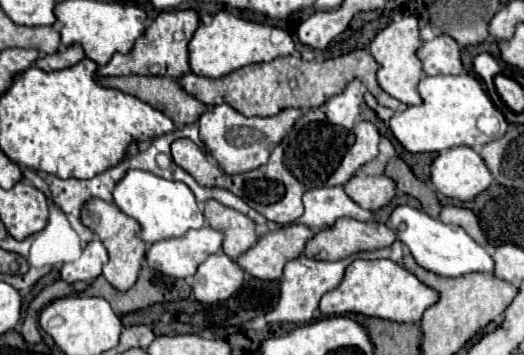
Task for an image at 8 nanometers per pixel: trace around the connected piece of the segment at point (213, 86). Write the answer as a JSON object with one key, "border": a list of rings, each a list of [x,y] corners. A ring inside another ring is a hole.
{"border":[[[356,49],[348,55],[328,59],[324,63],[304,61],[298,55],[276,57],[274,61],[268,61],[268,63],[254,63],[248,67],[240,67],[218,79],[186,73],[180,83],[186,93],[190,93],[192,97],[200,99],[206,105],[226,103],[246,117],[272,117],[288,107],[294,107],[294,109],[322,107],[328,99],[332,99],[334,95],[340,95],[352,79],[360,79],[366,85],[366,89],[378,99],[378,103],[394,111],[406,111],[404,103],[400,103],[398,99],[394,99],[392,95],[380,89],[376,81],[376,71],[378,71],[378,63],[370,55],[370,51]]]}

